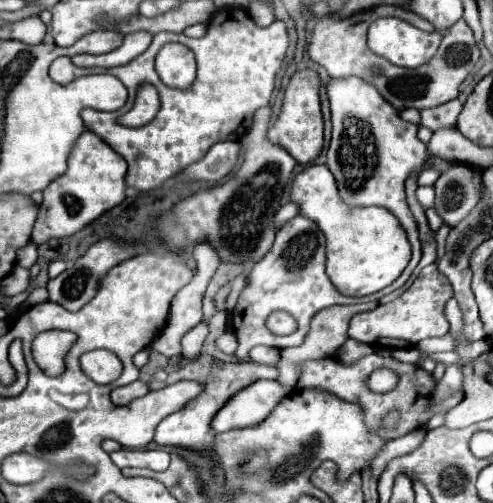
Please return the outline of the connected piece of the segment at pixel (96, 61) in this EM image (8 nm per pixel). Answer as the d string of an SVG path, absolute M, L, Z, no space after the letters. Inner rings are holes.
M138 31L124 35L124 43L106 53L106 55L76 55L72 57L72 63L78 67L118 67L126 65L128 61L134 61L138 55L142 55L152 43L152 35L148 31Z

